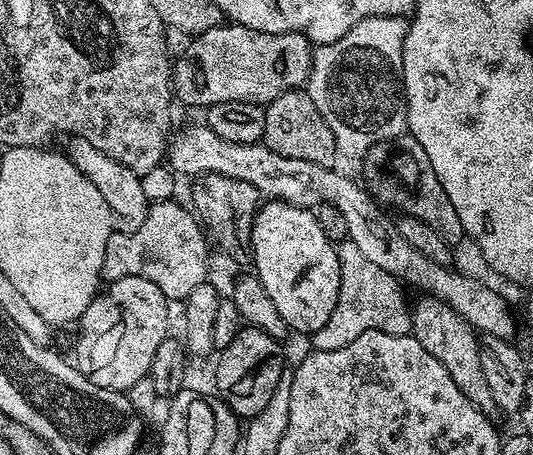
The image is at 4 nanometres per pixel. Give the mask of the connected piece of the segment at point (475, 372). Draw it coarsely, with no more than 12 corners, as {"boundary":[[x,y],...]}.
{"boundary":[[433,297],[413,304],[414,339],[476,409],[498,406],[480,365],[480,335]]}

